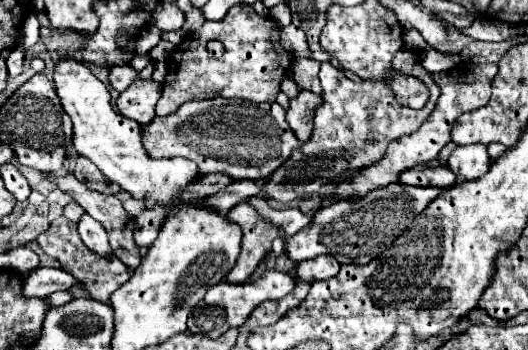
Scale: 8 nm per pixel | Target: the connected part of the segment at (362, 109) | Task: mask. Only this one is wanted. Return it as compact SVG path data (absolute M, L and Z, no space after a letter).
M399 49L393 57L393 69L397 69L397 73L405 73L417 77L419 81L425 81L429 89L429 101L425 103L425 107L411 109L400 105L393 93L389 93L389 85L385 81L353 81L341 69L333 67L331 63L323 63L319 79L325 93L323 105L319 105L315 113L313 135L307 143L301 143L301 149L295 151L291 159L263 183L263 191L283 203L301 199L309 193L319 191L319 185L323 185L325 179L333 177L333 173L349 169L357 171L379 161L391 141L417 131L435 109L439 87L421 67L421 57L413 49Z

